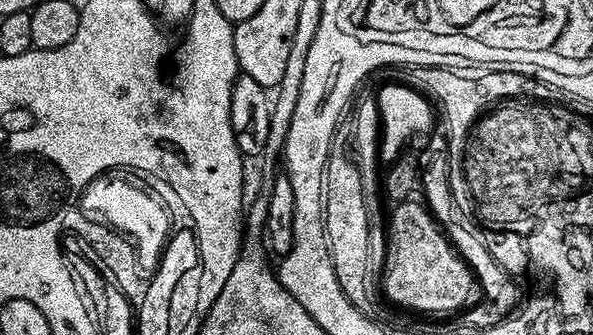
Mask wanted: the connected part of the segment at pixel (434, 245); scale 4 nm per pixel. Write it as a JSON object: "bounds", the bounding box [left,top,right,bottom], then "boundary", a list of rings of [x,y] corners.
{"bounds":[381,198,473,313],"boundary":[[[410,198],[403,201],[403,203],[396,203],[391,209],[391,237],[385,243],[385,259],[381,267],[381,292],[384,297],[387,296],[395,304],[400,304],[403,308],[412,308],[415,312],[455,312],[458,313],[460,309],[468,303],[467,299],[471,296],[471,286],[473,288],[473,273],[468,267],[467,262],[459,255],[450,239],[445,235],[444,229],[440,227],[434,215],[422,203],[418,204],[418,199]]]}

